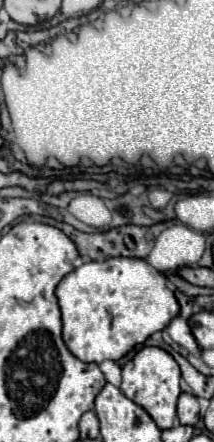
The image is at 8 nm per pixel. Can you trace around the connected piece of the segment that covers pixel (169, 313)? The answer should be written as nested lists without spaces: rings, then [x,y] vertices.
[[[111,257],[83,263],[63,277],[55,293],[63,319],[63,341],[85,363],[123,359],[155,331],[167,329],[181,311],[173,289],[167,287],[165,275],[151,269],[145,259]]]

